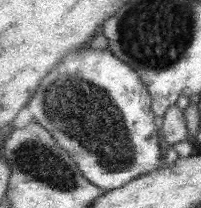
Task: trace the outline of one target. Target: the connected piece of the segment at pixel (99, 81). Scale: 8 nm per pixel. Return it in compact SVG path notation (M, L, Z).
M89 48L73 52L63 64L43 80L39 92L31 100L35 122L41 123L73 157L83 174L99 188L106 191L120 189L141 175L159 170L166 164L161 153L163 138L155 124L157 115L152 109L154 98L142 76L126 61L115 56L111 50Z

